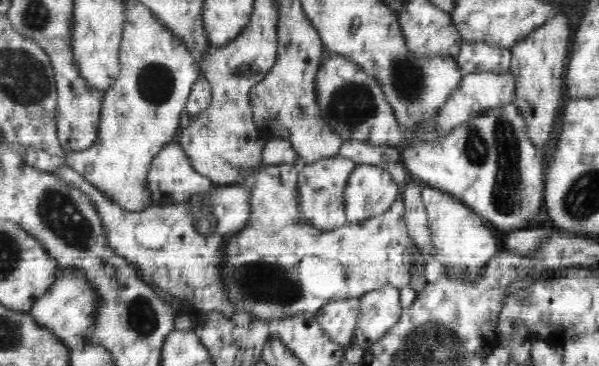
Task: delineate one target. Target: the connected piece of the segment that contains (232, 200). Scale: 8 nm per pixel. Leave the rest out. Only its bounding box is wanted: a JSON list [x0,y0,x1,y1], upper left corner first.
[50,166,250,320]

